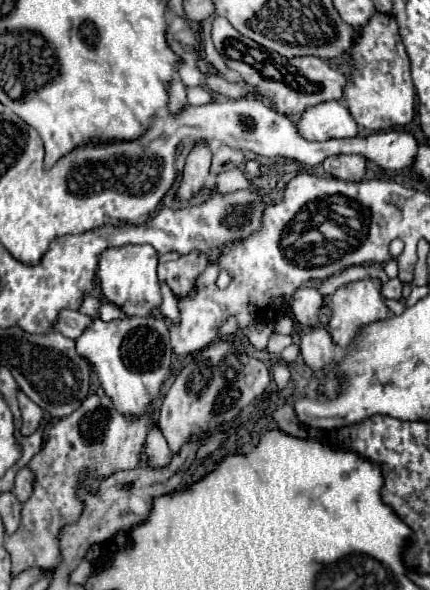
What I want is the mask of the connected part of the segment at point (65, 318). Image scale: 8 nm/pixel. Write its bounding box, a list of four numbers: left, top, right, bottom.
[54,309,92,339]

